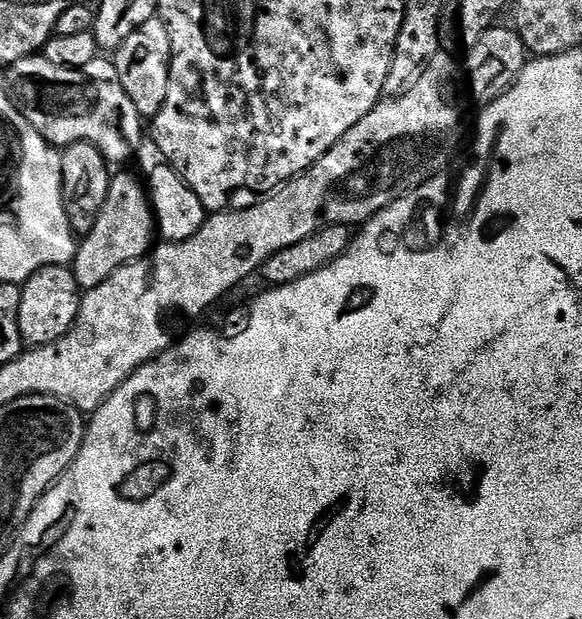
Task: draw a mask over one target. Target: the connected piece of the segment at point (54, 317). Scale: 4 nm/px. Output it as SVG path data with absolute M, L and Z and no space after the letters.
M71 266L40 267L22 284L22 305L18 305L18 329L29 348L45 347L70 333L78 317L82 292Z

